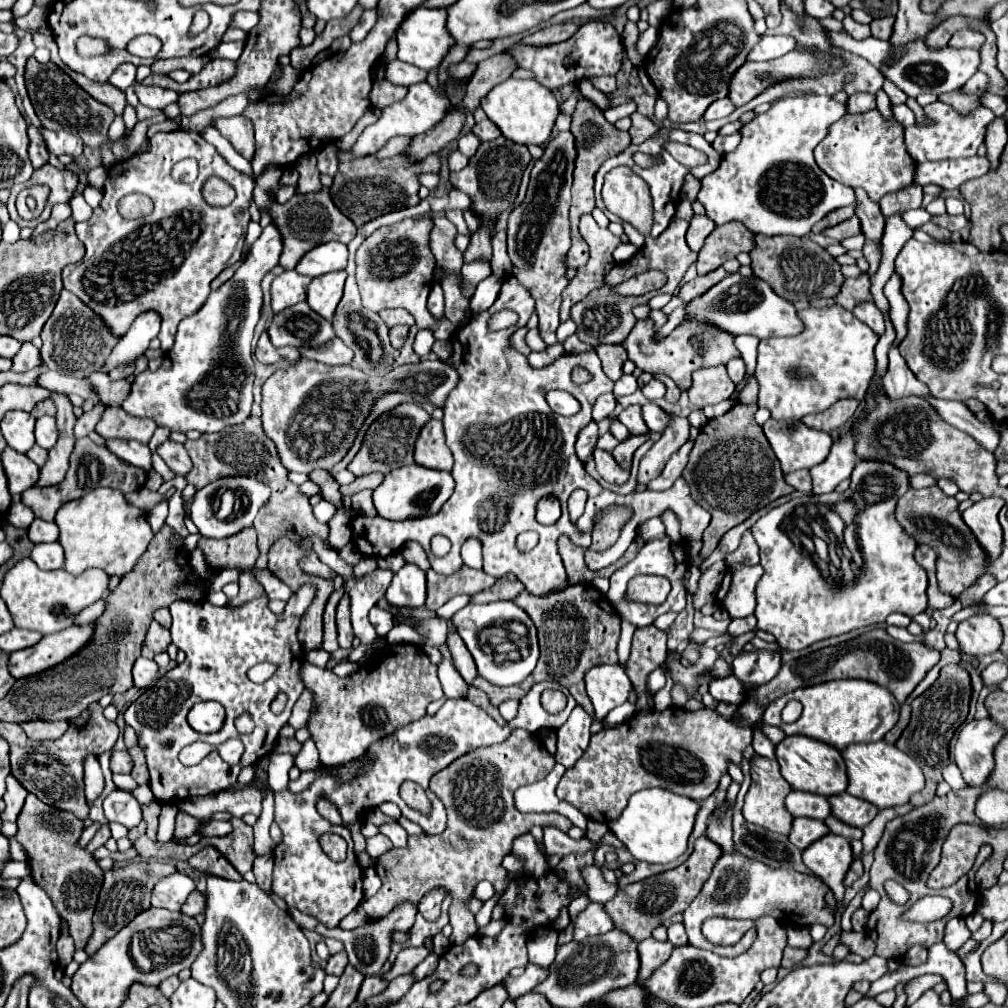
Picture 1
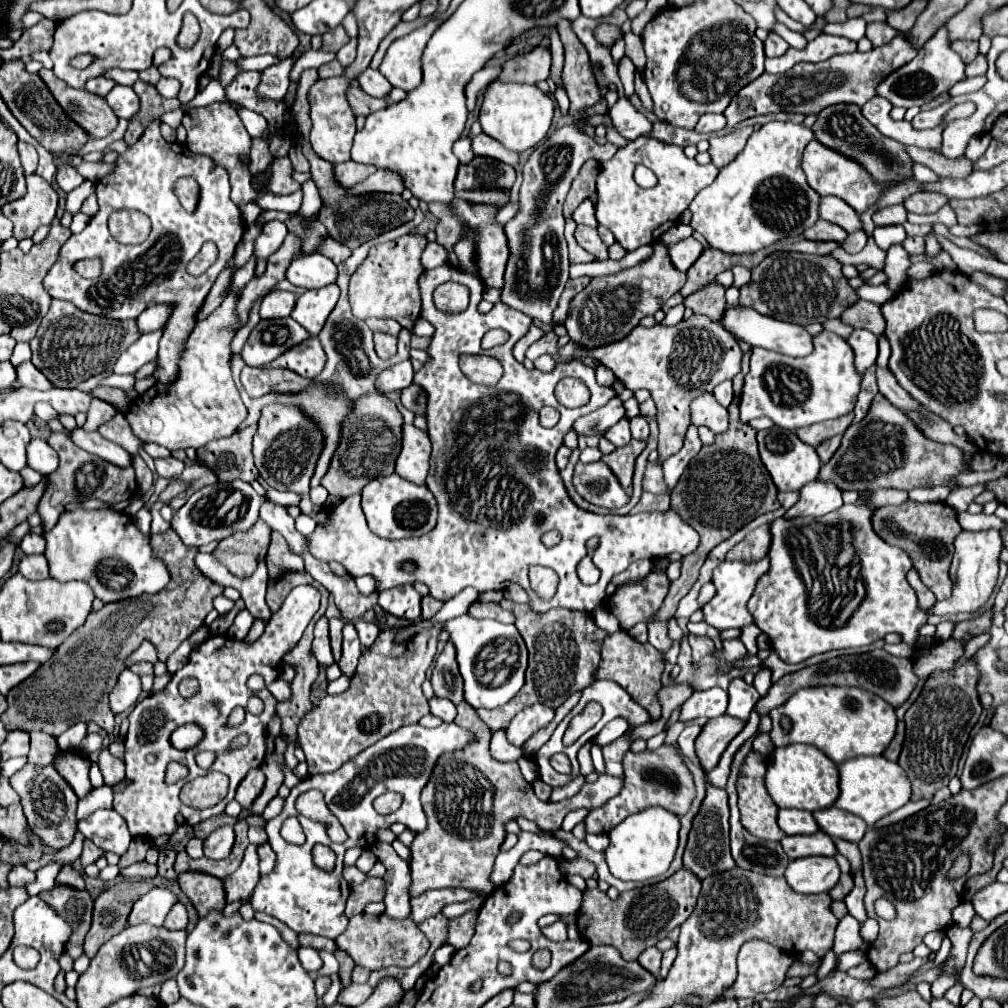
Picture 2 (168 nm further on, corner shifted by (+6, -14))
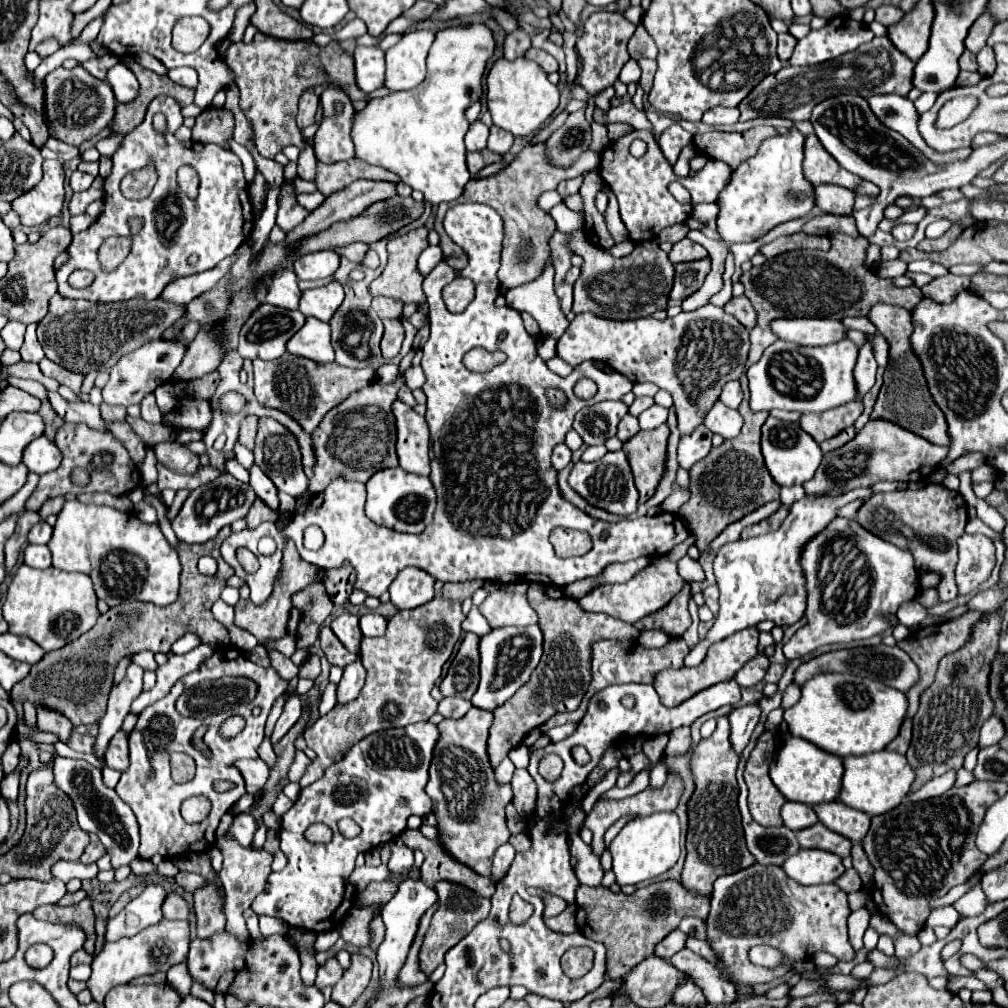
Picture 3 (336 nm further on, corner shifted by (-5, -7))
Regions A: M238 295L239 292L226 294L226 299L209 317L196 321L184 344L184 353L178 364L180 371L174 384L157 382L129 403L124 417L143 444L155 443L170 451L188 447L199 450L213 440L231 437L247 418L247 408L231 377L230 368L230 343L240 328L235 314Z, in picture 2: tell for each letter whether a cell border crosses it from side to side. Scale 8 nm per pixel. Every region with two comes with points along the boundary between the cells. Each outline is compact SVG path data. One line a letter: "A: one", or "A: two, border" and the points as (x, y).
A: one

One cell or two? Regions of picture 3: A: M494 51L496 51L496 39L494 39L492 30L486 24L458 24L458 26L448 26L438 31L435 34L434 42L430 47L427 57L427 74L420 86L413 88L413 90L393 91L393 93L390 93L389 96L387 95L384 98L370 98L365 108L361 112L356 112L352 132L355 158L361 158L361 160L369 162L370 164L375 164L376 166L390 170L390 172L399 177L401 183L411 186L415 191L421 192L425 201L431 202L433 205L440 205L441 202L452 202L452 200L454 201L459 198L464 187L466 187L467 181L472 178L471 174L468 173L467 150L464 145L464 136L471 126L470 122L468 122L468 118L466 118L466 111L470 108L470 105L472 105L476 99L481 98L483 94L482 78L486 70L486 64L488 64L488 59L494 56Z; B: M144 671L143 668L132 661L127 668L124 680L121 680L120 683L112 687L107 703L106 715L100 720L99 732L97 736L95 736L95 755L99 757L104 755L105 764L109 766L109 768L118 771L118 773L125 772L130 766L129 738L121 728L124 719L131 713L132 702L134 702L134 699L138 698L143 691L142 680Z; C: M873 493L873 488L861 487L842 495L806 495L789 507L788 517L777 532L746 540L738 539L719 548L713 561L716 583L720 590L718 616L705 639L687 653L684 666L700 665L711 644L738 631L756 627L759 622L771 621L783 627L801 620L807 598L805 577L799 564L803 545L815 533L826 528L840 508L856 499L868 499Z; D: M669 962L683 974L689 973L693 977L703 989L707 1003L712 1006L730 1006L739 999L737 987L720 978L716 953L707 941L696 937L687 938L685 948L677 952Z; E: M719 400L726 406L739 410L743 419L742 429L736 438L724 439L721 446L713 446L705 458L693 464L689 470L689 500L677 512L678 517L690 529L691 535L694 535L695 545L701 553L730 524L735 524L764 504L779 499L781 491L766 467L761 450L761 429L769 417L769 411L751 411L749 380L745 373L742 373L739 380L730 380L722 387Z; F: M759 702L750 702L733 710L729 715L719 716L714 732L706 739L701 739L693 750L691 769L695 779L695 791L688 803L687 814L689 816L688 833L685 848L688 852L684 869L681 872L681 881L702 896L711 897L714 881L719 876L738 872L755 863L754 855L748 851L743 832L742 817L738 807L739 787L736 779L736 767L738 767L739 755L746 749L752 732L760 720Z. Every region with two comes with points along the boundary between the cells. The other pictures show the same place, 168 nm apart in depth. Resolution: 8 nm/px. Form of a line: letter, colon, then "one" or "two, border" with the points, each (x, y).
A: one
B: two, border (121, 729), (106, 744), (103, 754)
C: one
D: two, border (685, 947), (700, 955), (715, 964)
E: two, border (739, 380), (742, 399), (737, 408)
F: two, border (729, 715), (729, 742), (739, 754)

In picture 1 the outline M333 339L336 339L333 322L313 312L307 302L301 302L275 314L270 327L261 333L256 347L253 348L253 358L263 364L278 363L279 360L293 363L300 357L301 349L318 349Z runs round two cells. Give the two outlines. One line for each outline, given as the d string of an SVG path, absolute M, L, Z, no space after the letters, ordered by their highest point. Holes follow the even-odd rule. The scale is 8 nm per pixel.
M307 302L297 303L276 313L268 334L275 347L318 349L336 339L333 322L320 317Z
M268 330L261 333L256 347L253 348L253 358L263 364L278 363L279 360L287 360L293 363L299 357L300 349L298 347L275 347L269 338Z

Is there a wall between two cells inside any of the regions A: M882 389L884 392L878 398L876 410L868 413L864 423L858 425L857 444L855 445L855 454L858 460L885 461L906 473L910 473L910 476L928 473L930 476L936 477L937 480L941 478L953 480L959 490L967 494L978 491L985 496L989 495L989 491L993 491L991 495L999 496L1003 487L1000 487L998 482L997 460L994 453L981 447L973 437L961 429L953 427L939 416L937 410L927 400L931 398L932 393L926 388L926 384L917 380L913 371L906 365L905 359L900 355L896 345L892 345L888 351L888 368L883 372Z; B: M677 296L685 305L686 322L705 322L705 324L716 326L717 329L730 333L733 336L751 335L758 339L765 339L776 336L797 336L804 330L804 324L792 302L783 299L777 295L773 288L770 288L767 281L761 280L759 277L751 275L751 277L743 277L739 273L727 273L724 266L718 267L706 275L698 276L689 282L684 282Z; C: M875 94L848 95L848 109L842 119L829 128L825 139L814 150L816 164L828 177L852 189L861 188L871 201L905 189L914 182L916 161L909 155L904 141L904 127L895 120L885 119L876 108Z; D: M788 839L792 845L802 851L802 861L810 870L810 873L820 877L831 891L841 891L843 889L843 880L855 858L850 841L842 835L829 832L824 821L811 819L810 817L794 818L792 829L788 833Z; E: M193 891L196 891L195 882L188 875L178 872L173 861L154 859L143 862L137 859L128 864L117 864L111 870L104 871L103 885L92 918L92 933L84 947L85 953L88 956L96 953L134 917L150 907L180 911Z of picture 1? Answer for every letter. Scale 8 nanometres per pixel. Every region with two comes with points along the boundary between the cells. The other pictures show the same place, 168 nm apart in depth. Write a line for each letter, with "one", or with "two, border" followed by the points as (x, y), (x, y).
A: two, border (883, 392), (890, 400), (911, 395), (921, 396), (926, 399)
B: two, border (729, 275), (707, 290), (686, 303)
C: two, border (875, 108), (870, 108), (865, 112), (847, 114)
D: two, border (830, 832), (817, 838), (802, 852)
E: two, border (177, 872), (175, 871), (164, 876), (153, 887), (150, 901), (152, 906)

